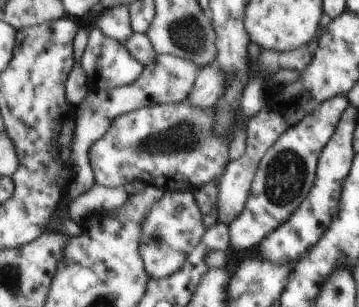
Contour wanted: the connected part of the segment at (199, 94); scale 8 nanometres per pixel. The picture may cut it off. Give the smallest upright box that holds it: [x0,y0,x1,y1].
[188,62,224,108]

